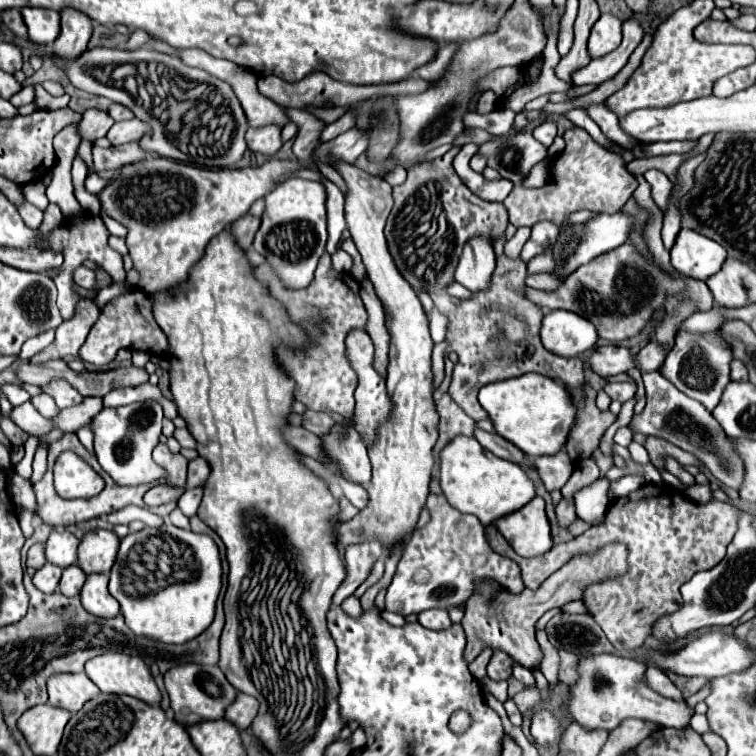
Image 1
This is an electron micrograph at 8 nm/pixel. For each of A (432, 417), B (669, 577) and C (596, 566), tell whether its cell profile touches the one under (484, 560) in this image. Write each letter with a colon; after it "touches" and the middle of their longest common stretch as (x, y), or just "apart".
A: touches (426, 499)
B: touches (504, 556)
C: touches (496, 582)

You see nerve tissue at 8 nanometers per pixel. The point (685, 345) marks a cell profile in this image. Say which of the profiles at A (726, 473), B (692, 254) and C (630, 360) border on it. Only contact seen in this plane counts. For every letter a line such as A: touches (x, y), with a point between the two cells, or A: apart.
A: touches (683, 392)
B: apart
C: apart

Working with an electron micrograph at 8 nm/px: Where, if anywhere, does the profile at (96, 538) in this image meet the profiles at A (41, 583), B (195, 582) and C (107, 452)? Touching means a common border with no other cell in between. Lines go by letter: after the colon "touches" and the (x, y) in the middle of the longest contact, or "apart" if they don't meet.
A: apart
B: touches (115, 558)
C: apart

